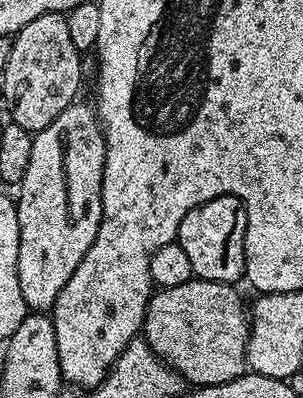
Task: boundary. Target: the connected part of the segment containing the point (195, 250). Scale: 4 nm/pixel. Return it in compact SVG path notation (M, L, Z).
M229 194L218 196L186 212L186 220L182 220L178 228L176 241L190 259L193 275L211 282L239 283L244 278L244 241L247 223L244 204Z

